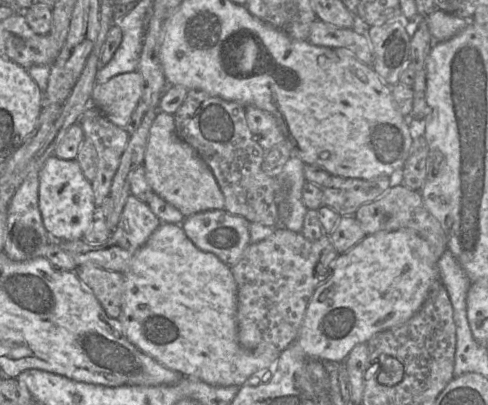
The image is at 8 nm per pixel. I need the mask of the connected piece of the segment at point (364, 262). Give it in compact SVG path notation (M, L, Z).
M399 229L394 231L379 231L367 234L360 242L344 253L340 253L334 263L334 268L329 279L316 288L307 306L301 328L296 340L310 359L330 360L344 362L352 348L359 343L367 341L376 333L399 326L408 321L425 302L431 286L440 279L437 262L433 262L433 254L427 242L412 229Z

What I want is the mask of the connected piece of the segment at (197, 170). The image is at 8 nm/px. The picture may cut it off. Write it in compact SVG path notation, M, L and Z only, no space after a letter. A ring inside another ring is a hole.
M158 111L150 128L143 164L153 193L176 207L184 217L225 208L224 196L209 166L180 138L174 116Z

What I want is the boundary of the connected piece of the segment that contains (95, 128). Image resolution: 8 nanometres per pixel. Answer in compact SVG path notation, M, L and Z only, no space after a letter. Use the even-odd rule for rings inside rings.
M90 104L79 121L85 138L93 143L97 153L97 171L91 182L95 207L99 208L110 195L113 178L127 146L130 134L118 127L94 105Z

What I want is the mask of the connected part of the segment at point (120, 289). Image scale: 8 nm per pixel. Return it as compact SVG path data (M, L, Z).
M93 262L77 266L74 272L86 288L92 291L106 314L118 318L124 292L123 273L103 269Z

